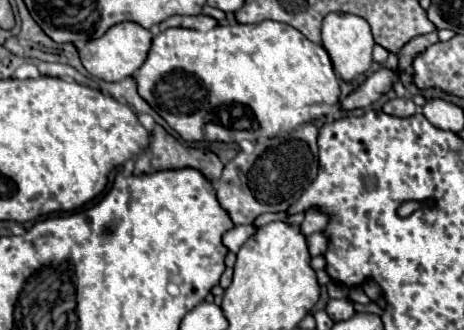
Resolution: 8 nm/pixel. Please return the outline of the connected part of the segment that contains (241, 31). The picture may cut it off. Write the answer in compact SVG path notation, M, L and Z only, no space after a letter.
M261 21L261 23L255 23L255 25L239 25L237 23L237 25L227 25L227 27L225 25L217 25L211 31L195 31L195 29L183 29L183 27L161 31L157 37L153 37L149 55L147 55L145 63L139 67L139 71L135 75L135 81L137 81L137 87L139 87L139 95L169 123L171 129L175 129L187 141L203 141L203 139L207 139L207 141L237 143L237 141L243 141L243 139L257 141L261 137L275 137L275 135L287 133L287 131L291 131L291 129L295 129L295 127L299 127L303 123L309 123L313 119L325 117L337 105L339 95L341 95L339 79L335 75L331 57L325 51L325 47L309 41L295 27L285 25L285 23L277 23L277 21Z

